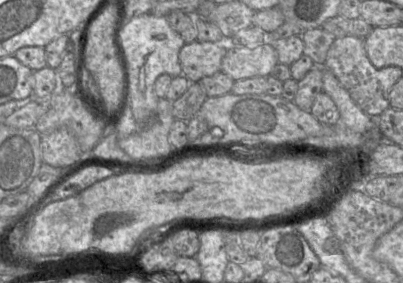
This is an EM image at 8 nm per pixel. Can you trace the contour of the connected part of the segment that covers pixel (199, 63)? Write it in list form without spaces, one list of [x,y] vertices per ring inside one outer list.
[[[196,40],[185,44],[179,53],[182,74],[190,82],[198,82],[204,77],[212,76],[221,71],[226,52],[226,42]]]

